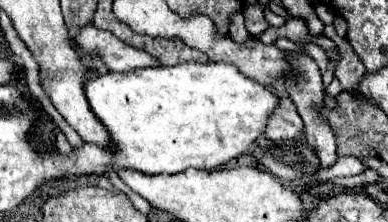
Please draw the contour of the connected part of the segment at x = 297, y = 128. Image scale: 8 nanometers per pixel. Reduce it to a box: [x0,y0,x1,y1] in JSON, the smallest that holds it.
[265,96,303,142]

